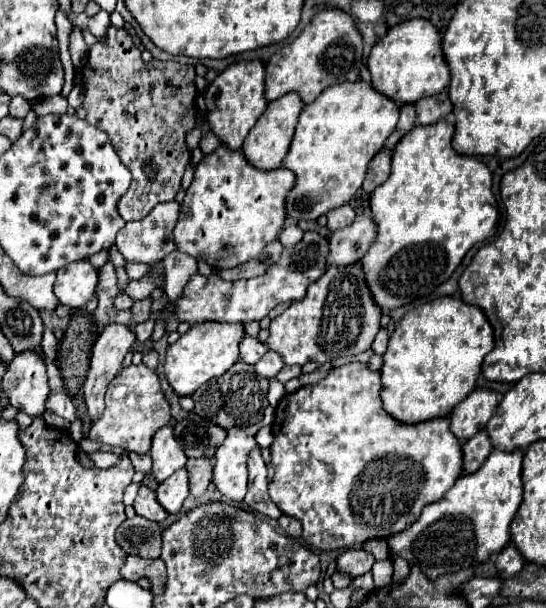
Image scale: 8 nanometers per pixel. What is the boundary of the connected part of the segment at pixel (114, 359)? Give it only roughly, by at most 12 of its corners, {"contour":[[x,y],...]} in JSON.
{"contour":[[108,325],[92,345],[84,381],[88,415],[104,413],[104,393],[136,337]]}

